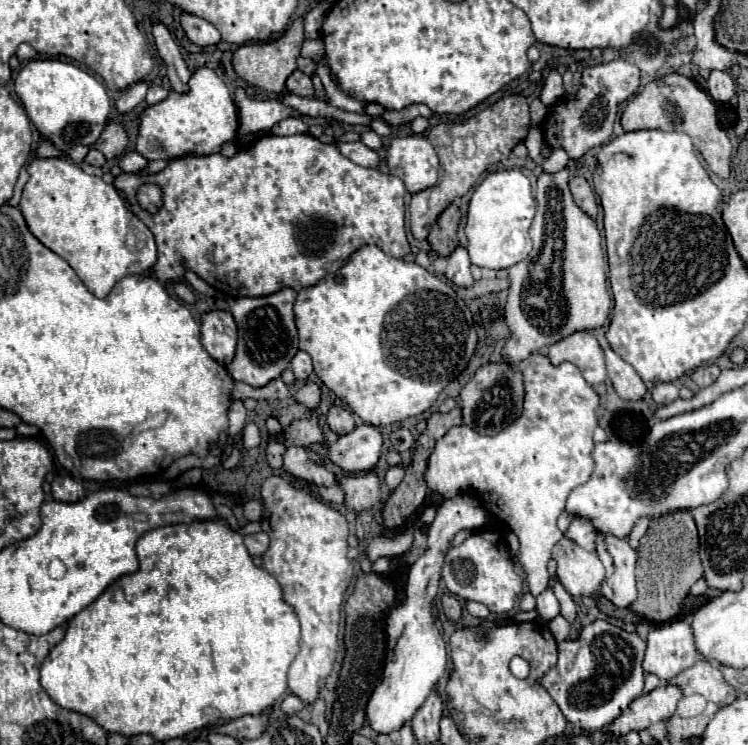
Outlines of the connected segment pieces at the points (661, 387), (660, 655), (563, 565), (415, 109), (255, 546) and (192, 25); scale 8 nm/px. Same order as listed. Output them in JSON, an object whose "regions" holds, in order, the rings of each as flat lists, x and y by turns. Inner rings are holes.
{"regions":[[[662,382,652,388,652,400,656,404,666,404,678,398,678,386,674,382]],[[674,620,652,628,646,642,648,648,644,670,660,676,666,682,704,658,696,650,692,626,686,620]],[[568,538,554,546,552,558,558,562,556,574,570,596,592,596,604,582,604,566,598,554,580,548]],[[412,104,412,106,406,106,404,110,398,110,398,112,384,112,382,118,388,120,390,124,404,124,404,122,412,122,414,118,418,116,424,116,424,118,430,118,432,116,432,110,428,110,428,106,424,104]],[[266,532,248,534,244,536,244,544,252,556,262,556,268,550,268,534]],[[182,14,180,24,182,24,186,36,196,46,210,46,210,44,218,44,220,42,218,28,212,22,204,20,204,18,198,18,194,14]]]}

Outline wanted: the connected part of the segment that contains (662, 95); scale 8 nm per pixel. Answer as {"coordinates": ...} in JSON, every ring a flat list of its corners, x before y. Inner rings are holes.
{"coordinates":[[666,74,662,78,656,78,654,82,648,82,640,94,636,94,622,112,622,128,626,132,630,130,646,130,646,128,658,128,658,130,672,130,672,132,684,132,692,138,698,152,704,156,708,168,720,176,730,176,730,154,732,154,732,142,718,126,716,116,716,104,714,100,696,86,692,78,686,78,682,74]]}

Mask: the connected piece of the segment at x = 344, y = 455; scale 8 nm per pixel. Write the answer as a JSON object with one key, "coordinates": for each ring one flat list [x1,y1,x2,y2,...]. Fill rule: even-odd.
{"coordinates":[[360,424,352,432,340,436,328,448,330,460,344,472,364,472,378,464,382,448,382,434,370,424]]}

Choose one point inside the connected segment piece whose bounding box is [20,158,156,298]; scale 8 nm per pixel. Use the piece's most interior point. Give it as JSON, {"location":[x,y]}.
{"location":[80,217]}

